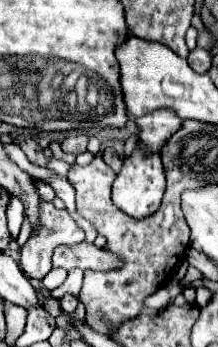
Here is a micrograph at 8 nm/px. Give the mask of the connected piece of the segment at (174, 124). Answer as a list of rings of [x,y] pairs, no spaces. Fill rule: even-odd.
[[[155,109],[143,117],[137,117],[135,125],[139,127],[139,145],[147,155],[161,153],[171,135],[181,129],[181,123],[183,119],[179,119],[173,109]]]

